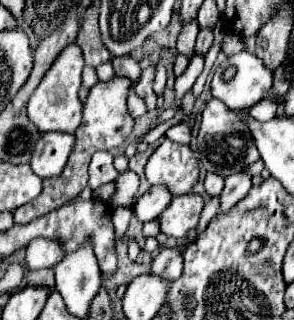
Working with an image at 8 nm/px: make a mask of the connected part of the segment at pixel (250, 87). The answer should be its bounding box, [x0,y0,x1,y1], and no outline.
[211,51,273,109]

